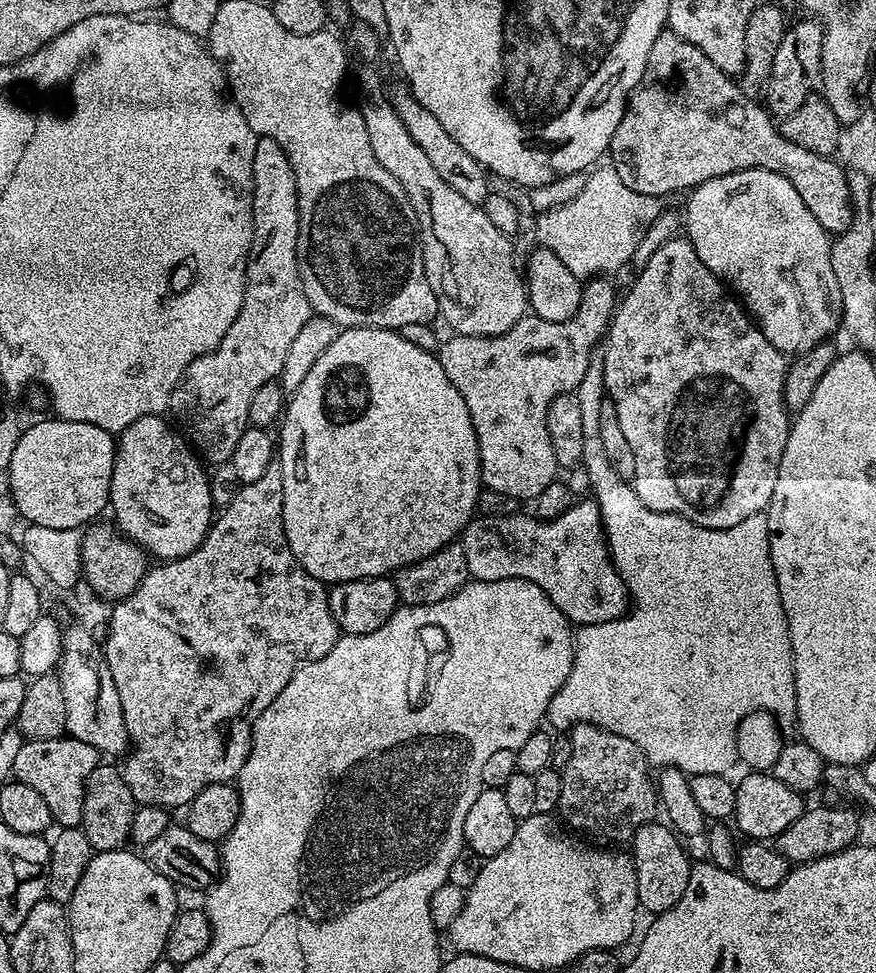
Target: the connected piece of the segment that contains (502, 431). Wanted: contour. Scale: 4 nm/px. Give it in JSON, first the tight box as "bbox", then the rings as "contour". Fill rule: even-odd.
{"bbox":[438,279,618,502],"contour":[[[589,279],[583,285],[584,293],[578,310],[573,316],[566,318],[566,322],[546,322],[534,314],[525,314],[521,320],[514,322],[514,326],[510,326],[510,330],[506,330],[506,334],[498,334],[497,336],[461,336],[452,334],[449,335],[450,338],[445,344],[443,341],[439,345],[438,359],[442,370],[446,370],[446,378],[450,378],[450,382],[454,382],[454,390],[458,390],[462,394],[462,402],[466,402],[466,410],[470,410],[470,422],[474,422],[474,434],[478,438],[478,454],[480,455],[480,478],[483,487],[487,491],[502,494],[512,502],[516,502],[516,500],[532,502],[535,501],[538,494],[542,494],[542,490],[546,490],[546,486],[550,486],[557,479],[558,465],[554,458],[554,446],[550,442],[550,430],[546,430],[546,418],[554,398],[577,391],[575,388],[583,382],[584,375],[587,374],[588,367],[592,364],[592,351],[595,348],[597,351],[598,345],[605,339],[608,326],[612,322],[612,313],[616,311],[618,303],[618,292],[616,296],[616,288],[608,280],[611,279]]]}

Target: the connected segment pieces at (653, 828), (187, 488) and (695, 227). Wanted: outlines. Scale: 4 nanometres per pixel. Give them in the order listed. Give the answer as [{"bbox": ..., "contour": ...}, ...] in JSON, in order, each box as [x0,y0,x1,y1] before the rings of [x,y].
[{"bbox":[630,823,693,914],"contour":[[[667,823],[644,824],[632,836],[630,841],[630,855],[636,864],[636,877],[638,878],[638,898],[643,911],[659,914],[670,910],[682,894],[686,894],[686,886],[690,882],[690,870],[693,861],[688,860],[684,848],[680,845],[681,837]]]},{"bbox":[108,415,214,562],"contour":[[[163,415],[143,416],[119,433],[108,495],[116,527],[160,562],[188,556],[200,547],[214,519],[205,465],[183,435],[164,419]]]},{"bbox":[684,168,843,354],"contour":[[[761,168],[731,172],[725,176],[710,178],[706,182],[702,182],[697,188],[693,188],[687,193],[686,199],[688,199],[688,205],[684,208],[685,214],[688,215],[684,220],[685,226],[688,227],[686,239],[694,246],[694,250],[698,250],[698,258],[702,258],[702,262],[706,262],[706,270],[710,270],[737,297],[742,298],[756,327],[762,330],[762,334],[770,342],[770,346],[774,346],[779,352],[785,354],[799,354],[825,343],[836,332],[840,325],[840,312],[843,310],[843,306],[838,282],[834,278],[831,265],[833,241],[830,239],[829,232],[822,226],[818,226],[818,218],[814,218],[814,214],[810,214],[806,202],[802,202],[802,194],[798,194],[798,190],[794,190],[794,186],[790,186],[790,182],[786,182],[786,178],[782,178],[782,174],[774,174],[770,170]]]}]

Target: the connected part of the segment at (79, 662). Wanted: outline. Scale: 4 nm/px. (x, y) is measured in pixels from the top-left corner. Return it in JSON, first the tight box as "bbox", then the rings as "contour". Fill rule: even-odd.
{"bbox":[58,624,130,757],"contour":[[[80,624],[67,625],[63,629],[63,639],[64,650],[58,675],[66,702],[67,735],[94,746],[94,750],[105,757],[123,757],[130,748],[126,718],[122,714],[122,698],[118,698],[118,686],[114,686],[114,678],[110,678],[110,666],[106,666],[101,641],[95,640],[91,630]]]}

